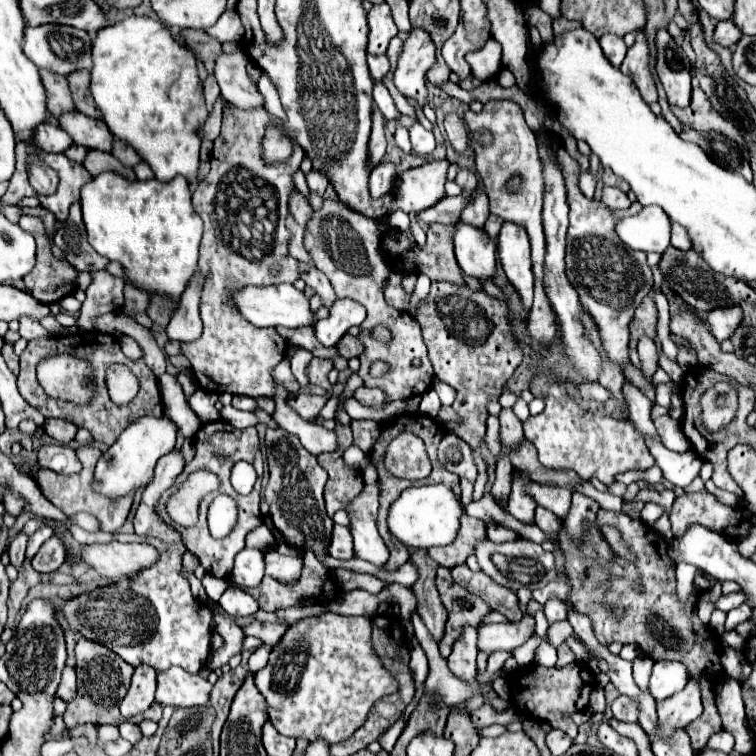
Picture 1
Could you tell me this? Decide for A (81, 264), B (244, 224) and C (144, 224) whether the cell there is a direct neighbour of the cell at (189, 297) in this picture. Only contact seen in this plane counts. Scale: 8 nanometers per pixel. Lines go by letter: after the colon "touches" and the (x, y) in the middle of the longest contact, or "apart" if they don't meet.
A: apart
B: touches (199, 316)
C: touches (185, 288)

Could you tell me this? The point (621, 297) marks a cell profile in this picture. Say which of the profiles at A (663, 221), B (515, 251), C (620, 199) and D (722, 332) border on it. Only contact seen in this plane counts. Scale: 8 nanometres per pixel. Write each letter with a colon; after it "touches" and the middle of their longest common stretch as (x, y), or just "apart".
A: touches (625, 243)
B: apart
C: touches (605, 205)
D: apart

